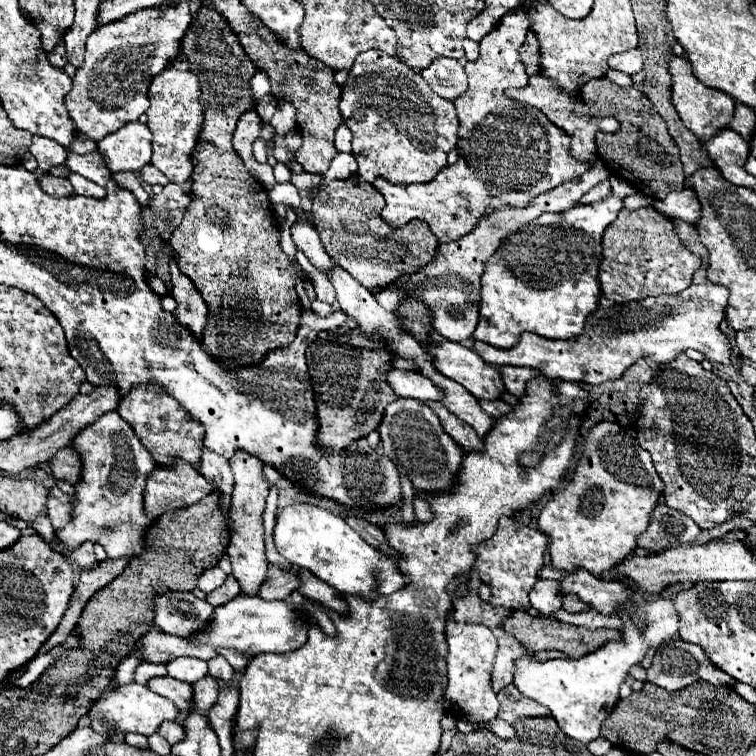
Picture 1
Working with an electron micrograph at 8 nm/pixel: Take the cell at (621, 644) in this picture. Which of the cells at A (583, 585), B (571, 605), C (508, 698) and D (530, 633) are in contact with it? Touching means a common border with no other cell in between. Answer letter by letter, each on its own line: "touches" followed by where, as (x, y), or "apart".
A: touches (622, 601)
B: apart
C: touches (532, 698)
D: touches (596, 648)

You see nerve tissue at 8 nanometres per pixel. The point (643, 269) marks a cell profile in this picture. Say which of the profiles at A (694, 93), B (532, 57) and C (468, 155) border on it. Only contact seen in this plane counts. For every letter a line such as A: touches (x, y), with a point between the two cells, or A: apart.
A: apart
B: apart
C: apart

